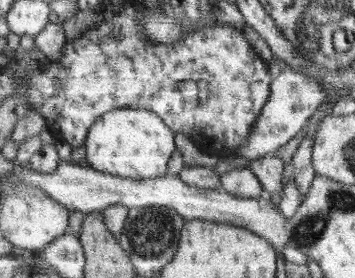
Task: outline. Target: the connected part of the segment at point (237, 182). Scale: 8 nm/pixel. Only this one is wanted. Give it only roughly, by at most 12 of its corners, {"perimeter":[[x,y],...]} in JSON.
{"perimeter":[[250,167],[224,172],[221,187],[239,199],[266,195]]}

